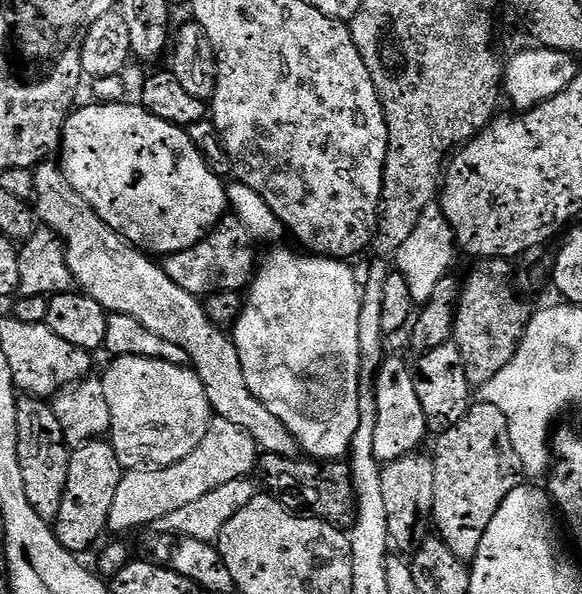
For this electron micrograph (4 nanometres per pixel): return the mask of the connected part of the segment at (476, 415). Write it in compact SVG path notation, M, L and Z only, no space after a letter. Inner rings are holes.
M482 400L470 406L466 416L453 428L442 431L438 438L439 443L433 449L433 526L438 537L449 544L453 556L473 560L477 548L481 548L485 528L497 516L497 508L501 508L513 488L520 486L523 465L513 448L513 440L509 440L505 412Z

